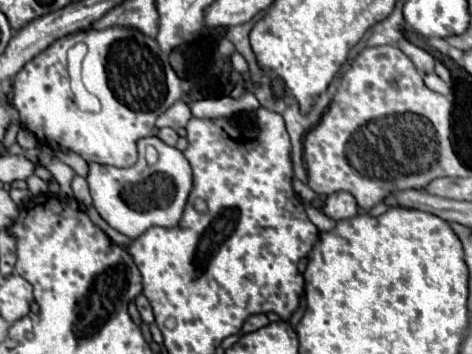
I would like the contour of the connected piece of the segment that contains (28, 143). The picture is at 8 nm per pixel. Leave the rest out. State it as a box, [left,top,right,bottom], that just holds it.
[18,128,38,150]

